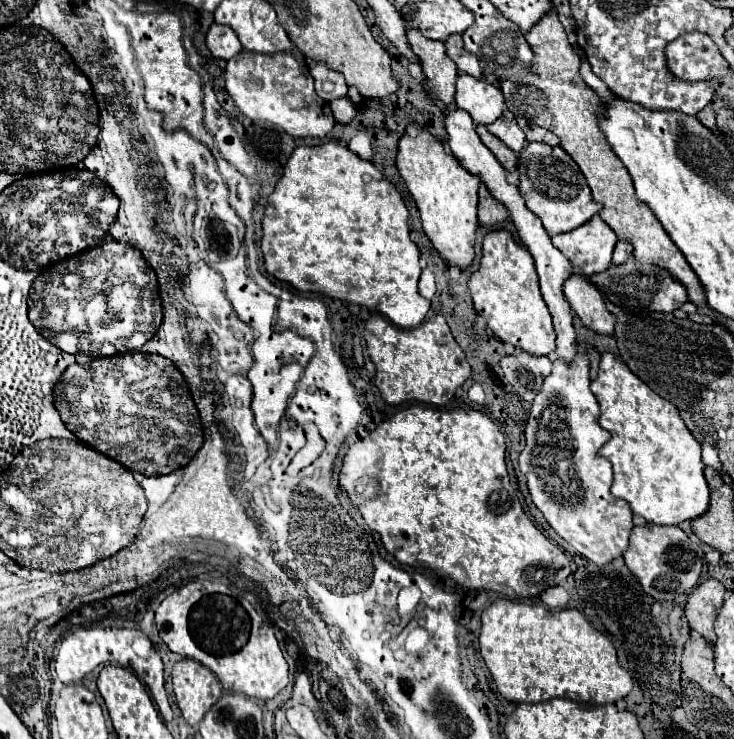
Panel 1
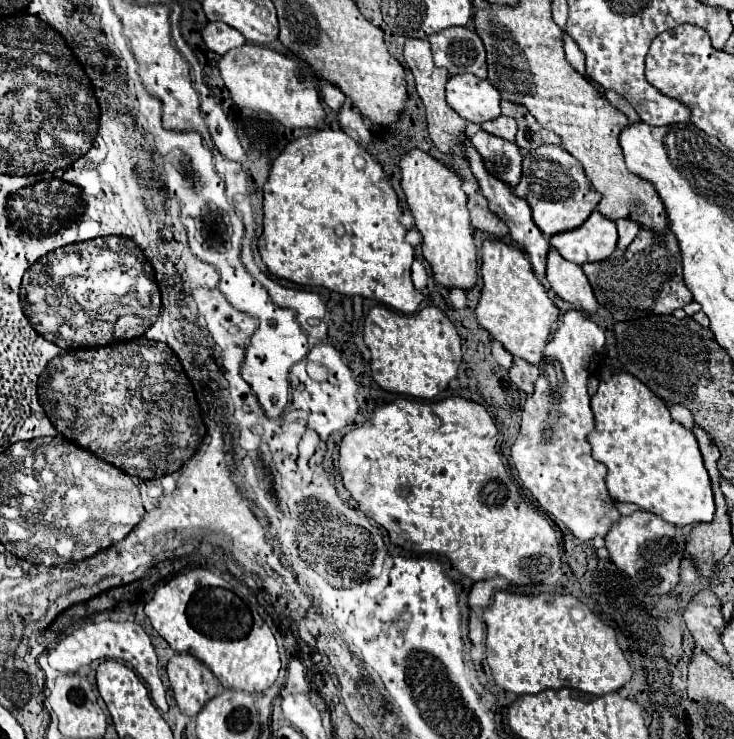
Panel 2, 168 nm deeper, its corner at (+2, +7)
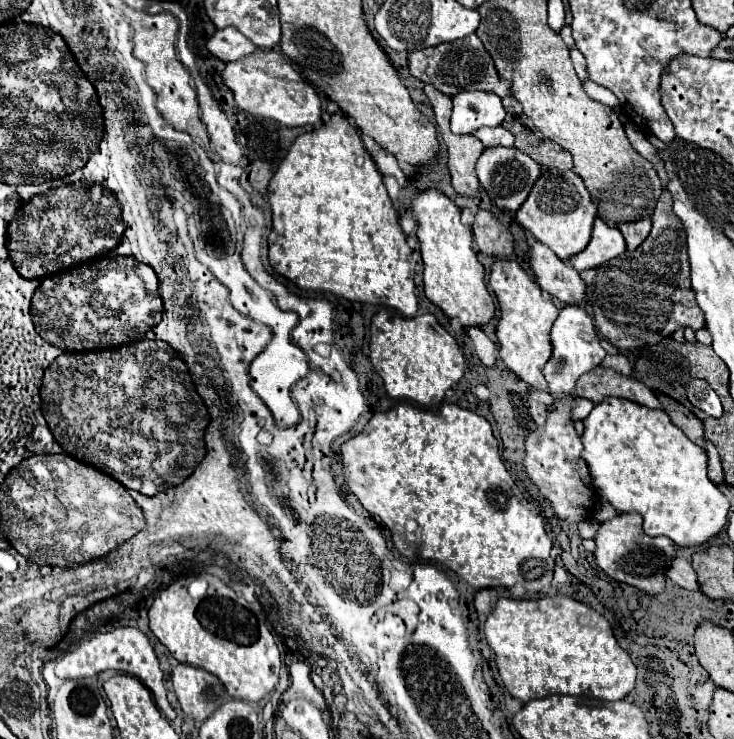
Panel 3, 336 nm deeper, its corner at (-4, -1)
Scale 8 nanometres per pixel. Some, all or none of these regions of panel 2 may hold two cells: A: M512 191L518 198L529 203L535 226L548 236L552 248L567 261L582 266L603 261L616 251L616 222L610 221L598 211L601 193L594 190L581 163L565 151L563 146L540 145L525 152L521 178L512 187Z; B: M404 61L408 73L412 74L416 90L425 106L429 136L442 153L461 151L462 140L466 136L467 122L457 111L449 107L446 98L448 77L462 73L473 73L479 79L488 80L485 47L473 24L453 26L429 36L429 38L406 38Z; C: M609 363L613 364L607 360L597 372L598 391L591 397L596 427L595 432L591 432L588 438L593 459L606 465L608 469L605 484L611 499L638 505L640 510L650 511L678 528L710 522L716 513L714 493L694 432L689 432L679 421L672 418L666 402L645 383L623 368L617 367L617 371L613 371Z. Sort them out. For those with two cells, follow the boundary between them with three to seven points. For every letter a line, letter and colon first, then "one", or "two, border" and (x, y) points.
A: two, border (597, 208), (574, 228), (548, 236)
B: two, border (428, 38), (432, 60), (437, 65), (442, 66), (449, 76)
C: one

